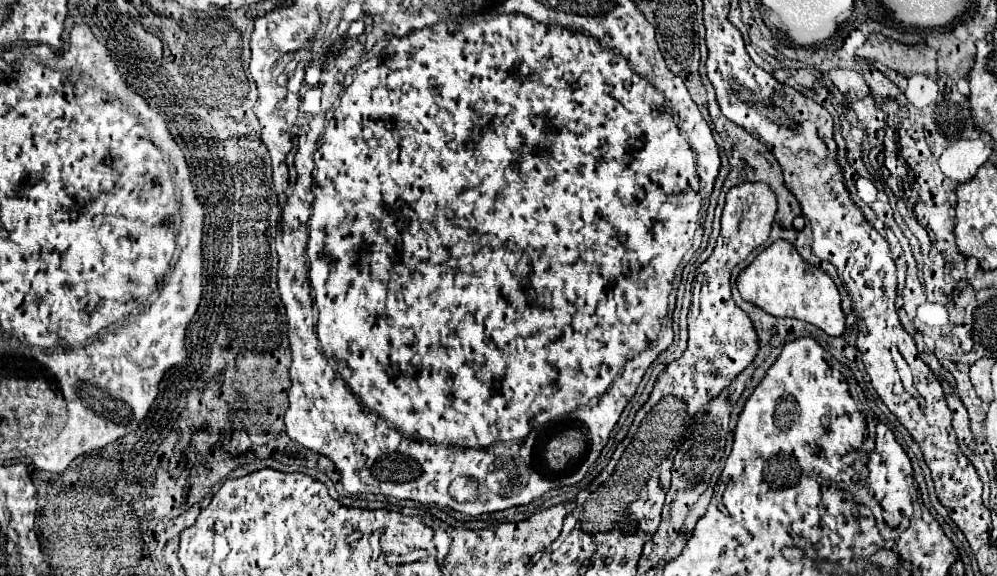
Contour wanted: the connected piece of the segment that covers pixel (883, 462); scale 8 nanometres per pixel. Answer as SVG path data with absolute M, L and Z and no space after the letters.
M877 421L875 449L870 453L869 461L865 466L869 469L869 475L865 479L865 487L867 491L881 503L883 507L883 517L891 527L899 527L903 517L911 517L913 515L913 505L911 493L909 493L909 481L913 479L913 468L911 461L905 451L901 449L901 445L895 441L895 435L891 433L891 429L885 424Z

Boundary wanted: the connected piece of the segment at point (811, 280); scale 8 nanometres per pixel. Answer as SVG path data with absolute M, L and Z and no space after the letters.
M775 241L765 251L761 251L755 261L743 269L737 277L737 289L741 297L773 317L795 317L807 321L827 335L839 337L845 331L845 313L841 311L841 295L833 279L797 253L797 249L787 241Z

